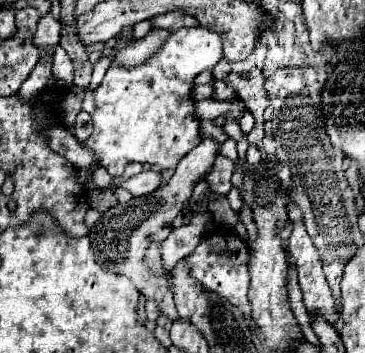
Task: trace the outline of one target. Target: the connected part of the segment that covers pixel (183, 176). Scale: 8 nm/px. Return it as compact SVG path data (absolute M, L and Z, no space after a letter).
M211 136L203 138L199 146L195 146L185 158L181 158L175 174L171 176L171 180L167 184L163 184L149 196L133 198L125 204L117 204L117 206L105 210L101 214L99 222L89 232L89 240L91 240L93 252L97 254L97 262L101 262L101 266L109 266L115 274L127 276L137 286L137 290L147 300L155 300L159 304L159 310L163 314L167 314L171 320L179 318L175 304L173 304L171 286L167 284L165 278L155 278L147 272L147 268L143 266L143 252L151 240L165 240L171 234L175 216L187 206L187 200L191 198L197 182L201 182L207 176L209 168L213 166L213 162L219 154L219 146L221 144L215 138L211 138Z

